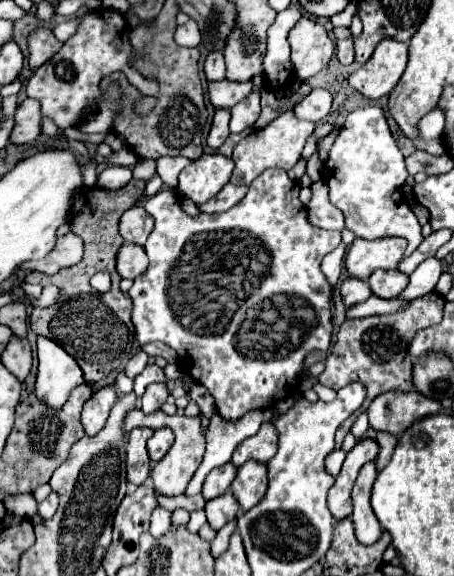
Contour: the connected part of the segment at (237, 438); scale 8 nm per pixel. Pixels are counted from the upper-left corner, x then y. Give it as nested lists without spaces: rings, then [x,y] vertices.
[[[269,407],[269,409],[255,409],[255,411],[249,411],[243,419],[239,421],[227,421],[223,419],[221,415],[213,415],[211,421],[209,421],[209,427],[205,431],[205,441],[207,441],[207,449],[205,449],[205,455],[203,455],[203,461],[199,465],[199,469],[195,471],[193,479],[189,481],[189,487],[185,491],[187,497],[193,497],[201,491],[203,487],[203,481],[207,477],[207,473],[213,469],[213,467],[219,467],[223,463],[227,463],[235,451],[235,447],[255,435],[261,427],[261,423],[265,421],[273,421],[275,417],[275,409]]]

